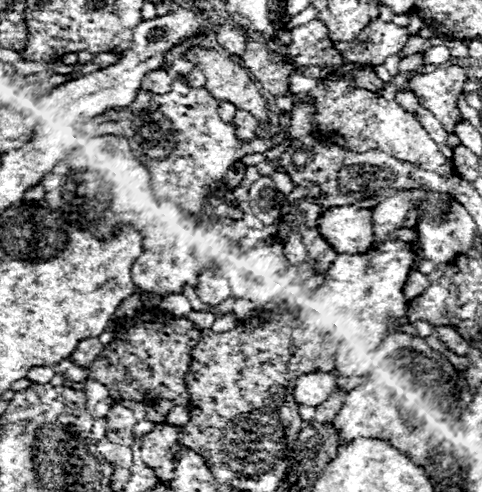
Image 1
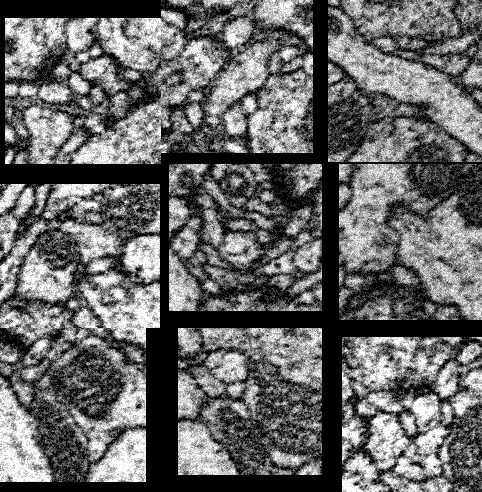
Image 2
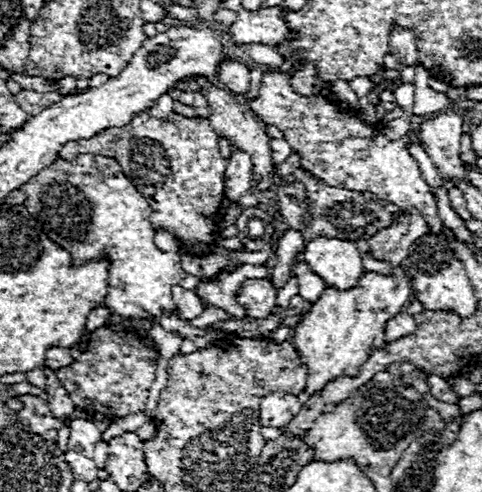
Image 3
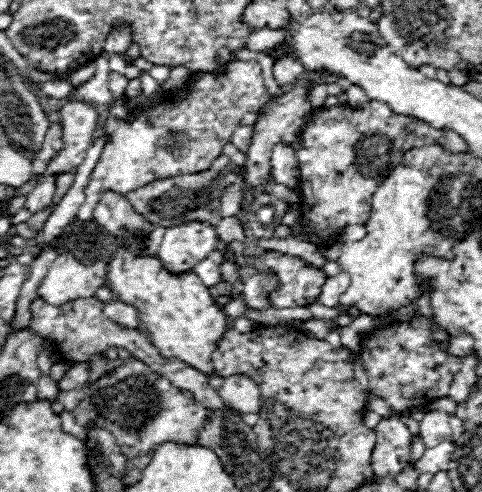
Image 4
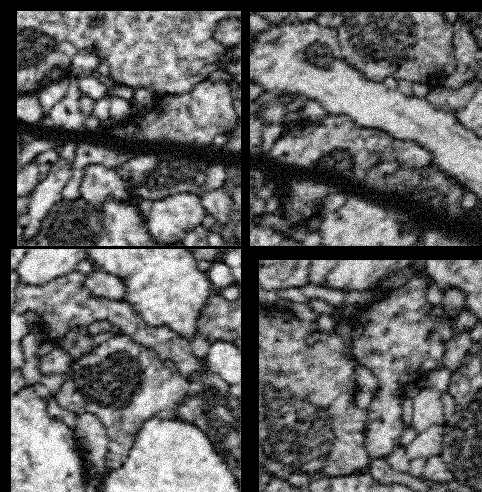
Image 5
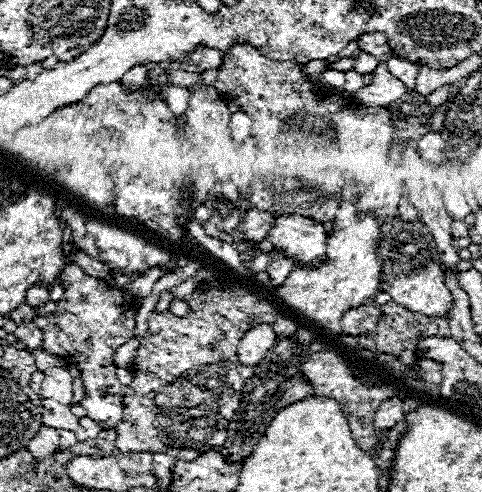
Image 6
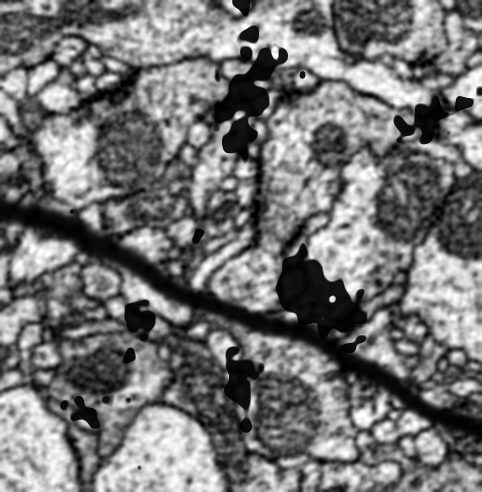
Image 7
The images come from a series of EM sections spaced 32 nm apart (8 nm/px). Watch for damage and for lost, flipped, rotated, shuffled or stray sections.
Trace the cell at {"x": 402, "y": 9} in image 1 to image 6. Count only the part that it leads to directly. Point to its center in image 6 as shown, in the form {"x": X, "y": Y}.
{"x": 374, "y": 44}

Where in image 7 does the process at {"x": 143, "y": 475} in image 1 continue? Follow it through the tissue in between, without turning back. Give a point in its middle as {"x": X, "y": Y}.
{"x": 383, "y": 433}

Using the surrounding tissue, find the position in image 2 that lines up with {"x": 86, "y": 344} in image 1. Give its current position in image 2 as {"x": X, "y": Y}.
{"x": 450, "y": 310}

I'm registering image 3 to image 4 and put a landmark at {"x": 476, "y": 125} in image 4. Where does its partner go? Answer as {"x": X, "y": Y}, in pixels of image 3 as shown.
{"x": 45, "y": 135}

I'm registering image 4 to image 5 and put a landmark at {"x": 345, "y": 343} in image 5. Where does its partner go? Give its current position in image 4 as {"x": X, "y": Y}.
{"x": 354, "y": 365}

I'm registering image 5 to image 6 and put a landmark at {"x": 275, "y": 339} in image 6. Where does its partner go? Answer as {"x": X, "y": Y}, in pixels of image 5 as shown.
{"x": 209, "y": 354}

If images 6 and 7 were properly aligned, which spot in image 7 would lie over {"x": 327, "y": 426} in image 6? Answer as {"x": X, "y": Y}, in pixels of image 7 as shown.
{"x": 148, "y": 435}

